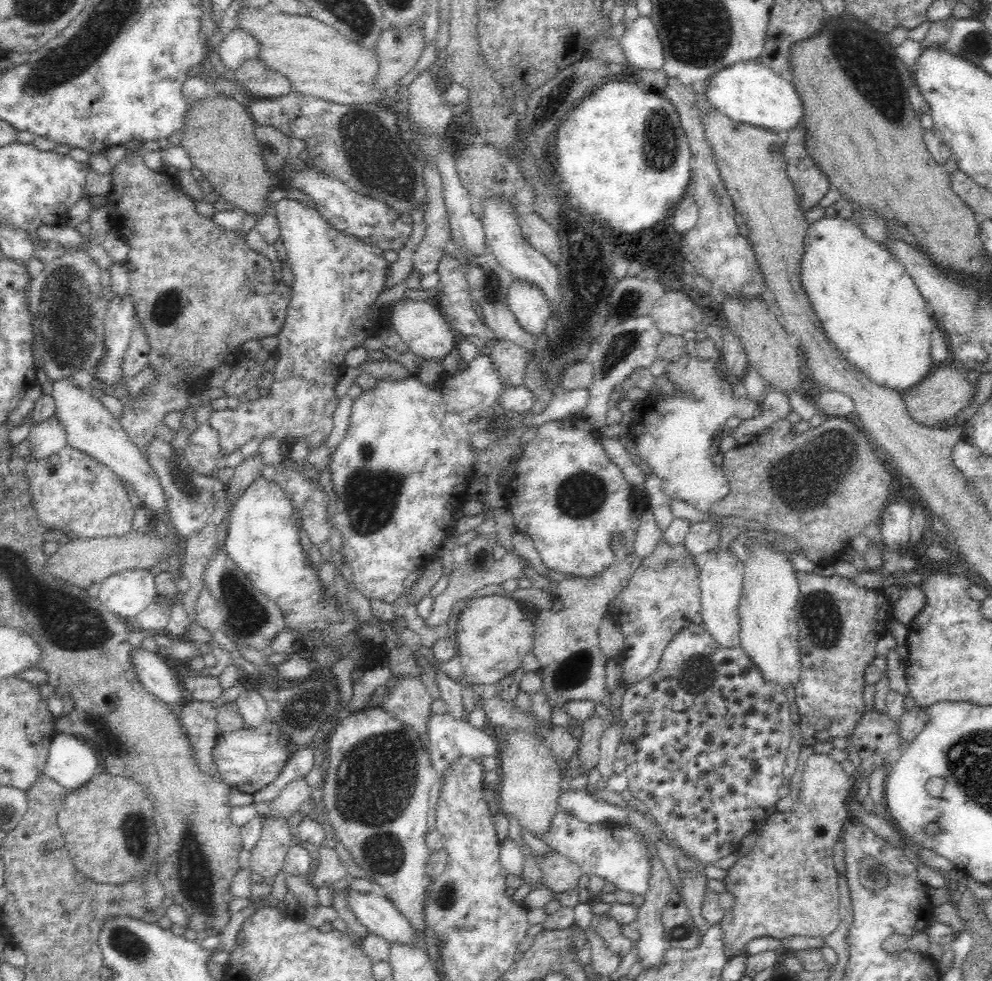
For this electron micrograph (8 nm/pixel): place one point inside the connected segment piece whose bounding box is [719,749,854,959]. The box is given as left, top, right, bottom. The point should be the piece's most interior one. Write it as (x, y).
(787, 885)

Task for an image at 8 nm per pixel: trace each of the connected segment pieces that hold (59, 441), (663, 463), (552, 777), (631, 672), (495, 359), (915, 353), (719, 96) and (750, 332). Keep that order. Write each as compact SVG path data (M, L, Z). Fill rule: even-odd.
M56 415L37 423L29 421L28 424L30 429L26 440L32 449L30 457L34 457L34 459L57 453L66 443L66 429L62 427L62 423L58 421Z
M689 347L679 359L666 363L664 373L678 388L678 394L668 395L666 398L661 395L649 396L647 399L638 401L634 408L634 415L628 424L629 436L636 443L639 455L647 462L652 474L662 479L662 488L666 495L672 500L684 500L702 513L709 513L711 504L722 500L730 492L730 485L725 474L711 461L713 456L709 450L712 446L712 438L718 434L718 428L722 424L726 425L730 416L737 416L744 420L758 416L762 412L761 404L752 397L735 398L732 383L716 367L718 360L720 360L720 354L717 352L709 359L700 359L692 347Z
M526 731L505 732L506 746L498 753L499 770L503 771L498 782L502 782L502 792L498 799L499 809L508 817L515 818L521 828L530 830L536 838L550 830L551 821L559 808L562 794L560 767L550 753L547 742Z
M659 540L652 554L645 556L628 581L628 584L611 602L610 617L620 627L625 639L624 662L621 682L624 686L636 684L650 676L658 668L658 662L664 648L690 619L701 612L701 594L699 587L700 561L692 556L685 544L673 546Z
M499 340L489 357L498 369L503 386L516 386L523 382L527 355L511 341Z
M822 217L809 224L801 261L801 284L810 298L830 342L846 360L874 384L905 392L932 372L930 339L936 321L914 280L882 244L869 239L858 223L840 217Z
M741 61L733 66L714 72L708 80L705 96L732 120L762 127L772 132L792 130L802 119L804 107L798 91L789 77L783 77L756 61Z
M723 296L721 302L723 317L727 318L724 324L745 346L749 366L757 370L767 388L779 390L786 396L793 394L803 379L801 362L797 346L781 326L777 312L762 299L748 298L740 301Z

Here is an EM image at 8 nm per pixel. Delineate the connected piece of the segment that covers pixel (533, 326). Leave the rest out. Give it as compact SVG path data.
M514 279L508 288L507 306L530 335L535 337L542 334L551 314L542 288L524 279Z

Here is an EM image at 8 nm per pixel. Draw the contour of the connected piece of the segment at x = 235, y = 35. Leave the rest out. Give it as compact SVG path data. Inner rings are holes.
M234 27L218 46L220 57L226 67L235 70L247 60L259 54L258 39L244 29Z

